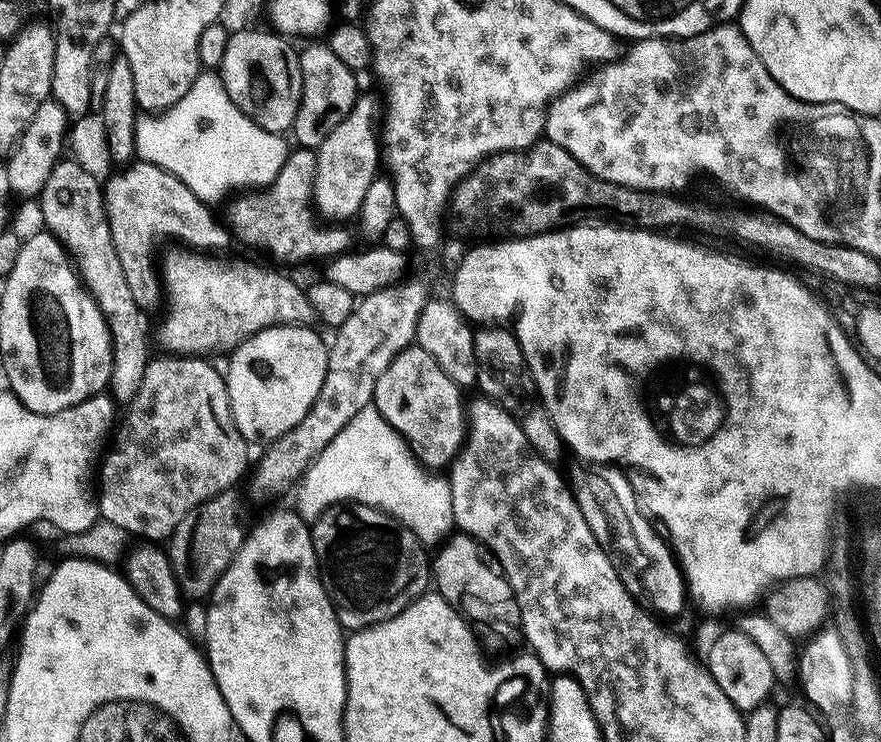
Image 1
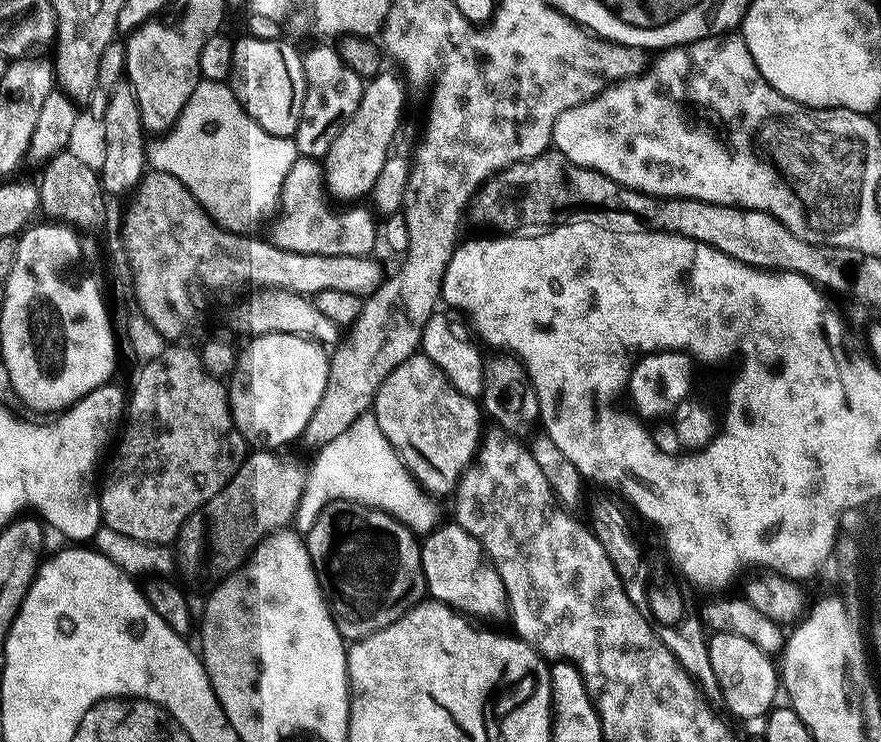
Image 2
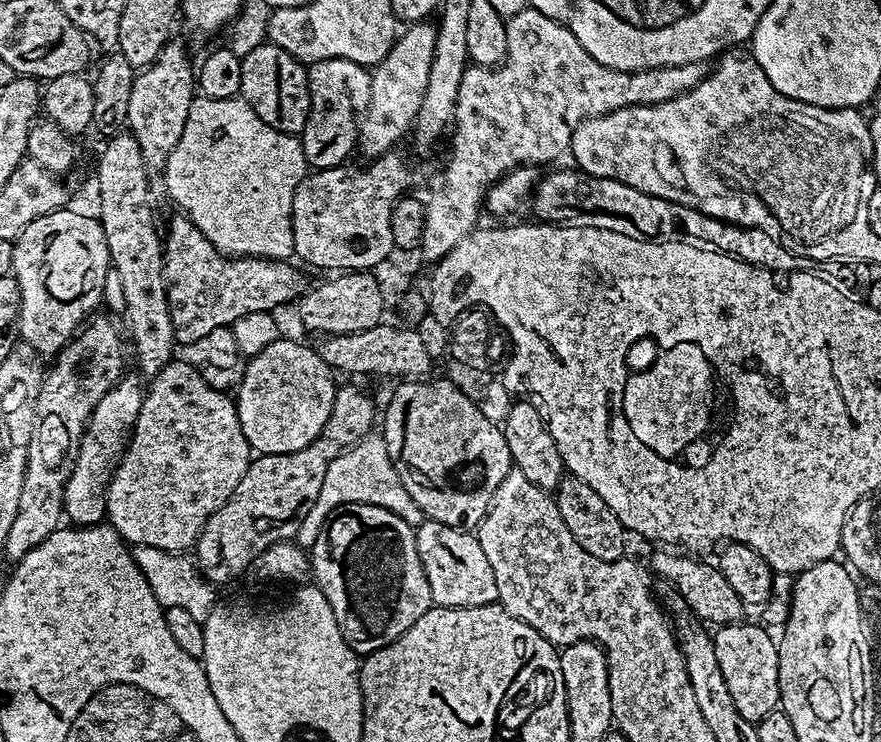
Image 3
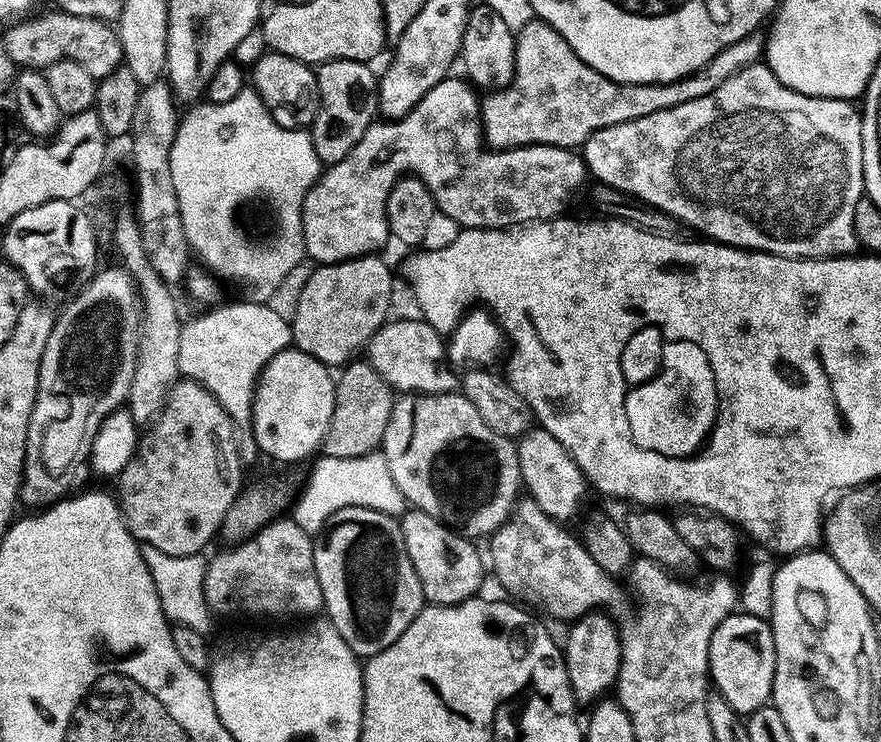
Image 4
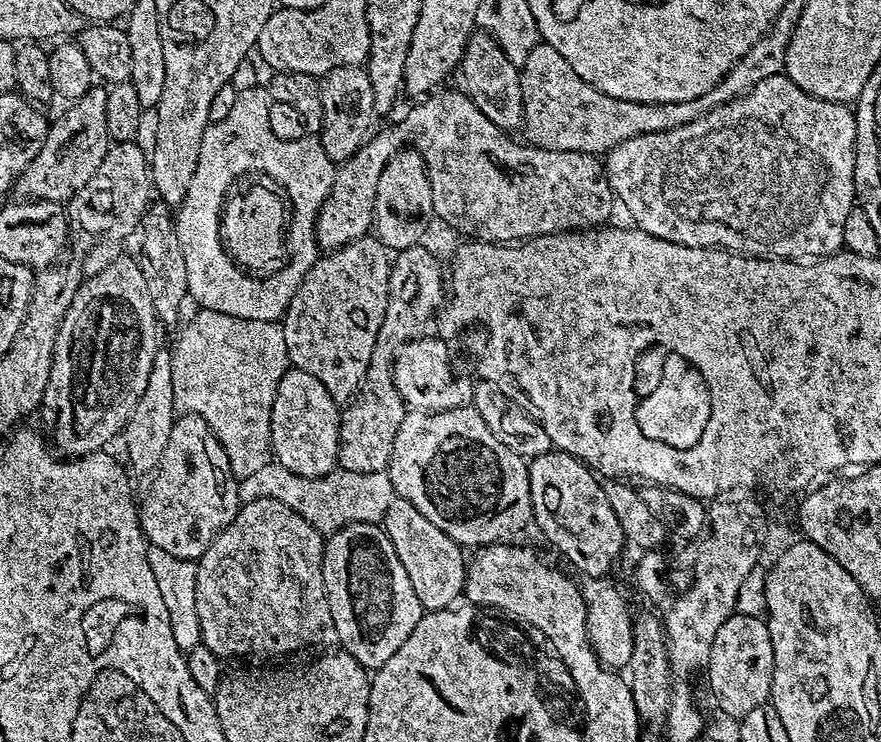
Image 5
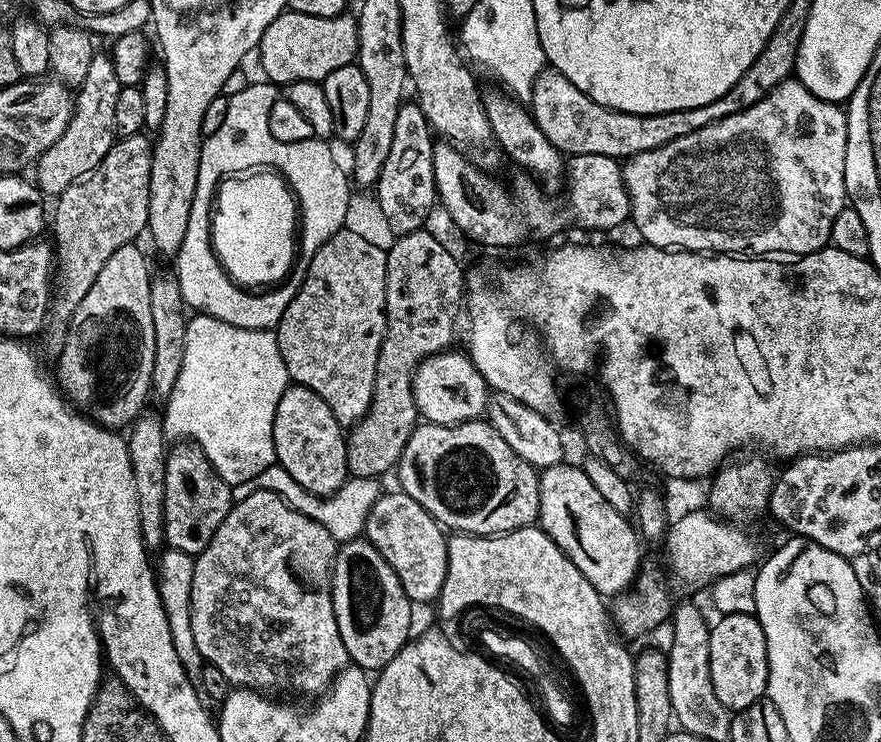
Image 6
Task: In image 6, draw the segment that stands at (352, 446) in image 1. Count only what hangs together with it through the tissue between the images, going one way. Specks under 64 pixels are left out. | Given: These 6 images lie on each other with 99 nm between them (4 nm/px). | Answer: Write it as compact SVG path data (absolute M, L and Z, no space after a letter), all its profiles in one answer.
M274 463L266 470L262 470L262 474L258 474L258 478L250 478L250 482L235 485L232 490L232 498L233 501L245 500L255 492L278 494L278 498L282 498L294 510L298 510L302 514L306 514L306 518L318 522L318 526L322 526L327 530L337 542L343 542L357 539L363 533L366 518L377 498L382 494L380 484L379 479L367 480L366 478L352 476L345 480L344 485L333 496L315 496L302 486L298 486L298 482L294 482L294 478L290 478L290 474L286 474L286 470L281 464Z

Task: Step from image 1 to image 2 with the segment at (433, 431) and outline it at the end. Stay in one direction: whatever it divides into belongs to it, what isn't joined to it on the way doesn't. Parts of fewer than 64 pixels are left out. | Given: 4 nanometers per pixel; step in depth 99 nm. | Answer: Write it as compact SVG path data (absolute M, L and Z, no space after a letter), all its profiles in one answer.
M417 354L406 358L406 362L402 362L402 366L395 368L386 378L386 382L382 382L376 392L374 415L382 434L386 434L390 446L394 446L406 470L425 492L436 498L441 498L447 492L448 495L455 493L456 485L464 477L464 472L472 467L482 444L482 408L473 397L454 390L454 386L437 364L430 362L428 356Z

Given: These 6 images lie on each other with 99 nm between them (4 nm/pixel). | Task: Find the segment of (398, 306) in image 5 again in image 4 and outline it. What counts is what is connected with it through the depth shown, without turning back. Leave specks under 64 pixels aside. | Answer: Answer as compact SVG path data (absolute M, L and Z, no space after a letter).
M364 358L353 360L340 374L336 380L334 414L330 418L328 437L322 445L323 455L342 459L369 456L383 445L394 403L394 389Z

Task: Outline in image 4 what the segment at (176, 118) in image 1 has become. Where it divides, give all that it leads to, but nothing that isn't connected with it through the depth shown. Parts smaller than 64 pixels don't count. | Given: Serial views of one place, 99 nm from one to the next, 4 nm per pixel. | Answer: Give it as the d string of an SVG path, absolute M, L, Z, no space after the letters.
M246 86L230 102L222 104L210 104L200 102L188 117L179 121L174 146L170 150L170 174L174 174L174 190L178 190L178 210L182 210L182 226L186 230L188 247L201 260L203 267L210 270L213 277L218 278L221 272L226 272L226 268L232 268L236 278L236 286L244 288L244 296L249 301L268 302L272 295L280 288L280 283L295 270L300 264L300 259L305 259L304 235L302 234L302 204L308 192L315 186L316 180L322 171L322 165L318 154L314 154L314 142L307 131L296 126L286 126L283 128L279 124L277 117L268 111L262 102L255 88Z

